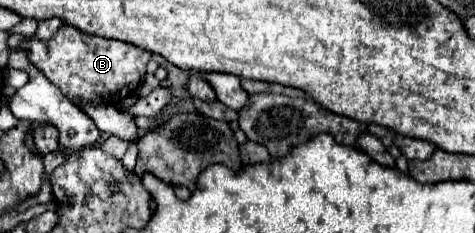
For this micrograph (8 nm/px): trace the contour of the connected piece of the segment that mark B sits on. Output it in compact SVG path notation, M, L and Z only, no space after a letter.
M62 26L48 42L48 48L46 42L40 42L38 38L24 42L22 48L30 50L30 62L36 64L36 68L40 68L44 76L64 92L64 96L68 96L70 100L80 100L82 104L122 104L126 98L136 94L140 80L146 74L146 64L152 58L150 52L138 46L120 40L90 36L72 26Z

